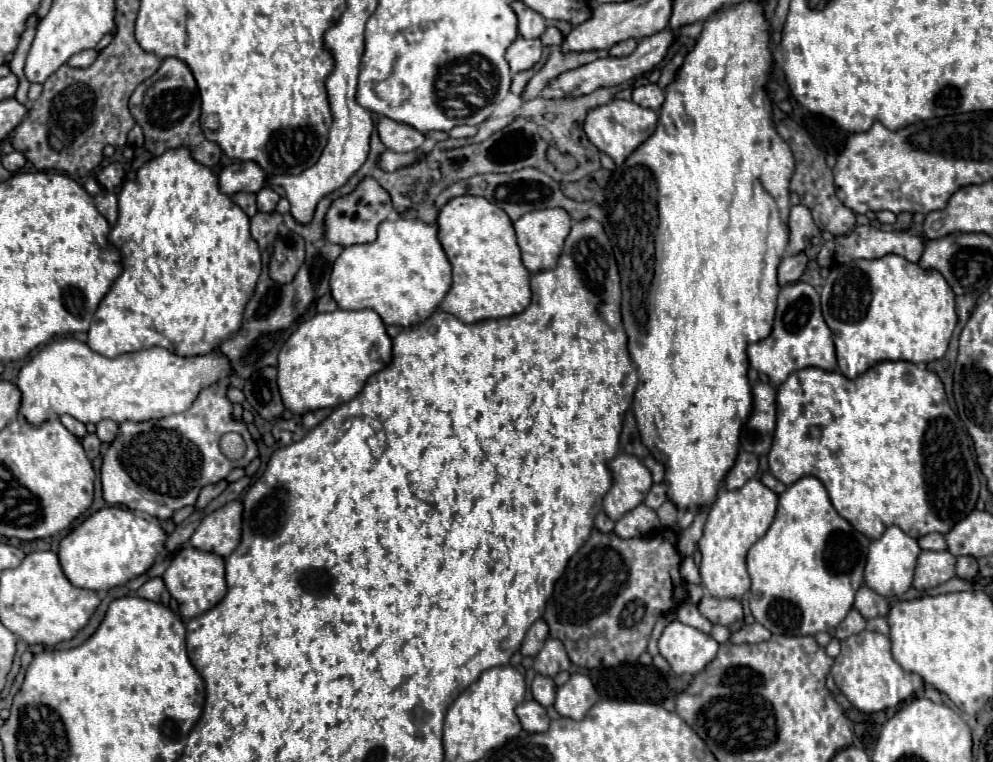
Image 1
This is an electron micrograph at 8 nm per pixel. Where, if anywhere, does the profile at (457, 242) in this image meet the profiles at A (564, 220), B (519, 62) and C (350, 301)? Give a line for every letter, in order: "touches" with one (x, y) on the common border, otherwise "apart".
A: touches (520, 249)
B: apart
C: touches (449, 262)

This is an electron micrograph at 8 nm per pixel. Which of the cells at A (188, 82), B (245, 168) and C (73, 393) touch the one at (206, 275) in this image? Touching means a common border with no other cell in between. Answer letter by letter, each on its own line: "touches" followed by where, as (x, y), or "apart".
A: touches (189, 150)
B: touches (219, 187)
C: touches (148, 348)

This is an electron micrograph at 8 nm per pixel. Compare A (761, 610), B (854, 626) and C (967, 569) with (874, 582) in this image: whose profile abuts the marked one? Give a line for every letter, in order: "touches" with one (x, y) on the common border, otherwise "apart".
A: touches (865, 561)
B: apart
C: apart

